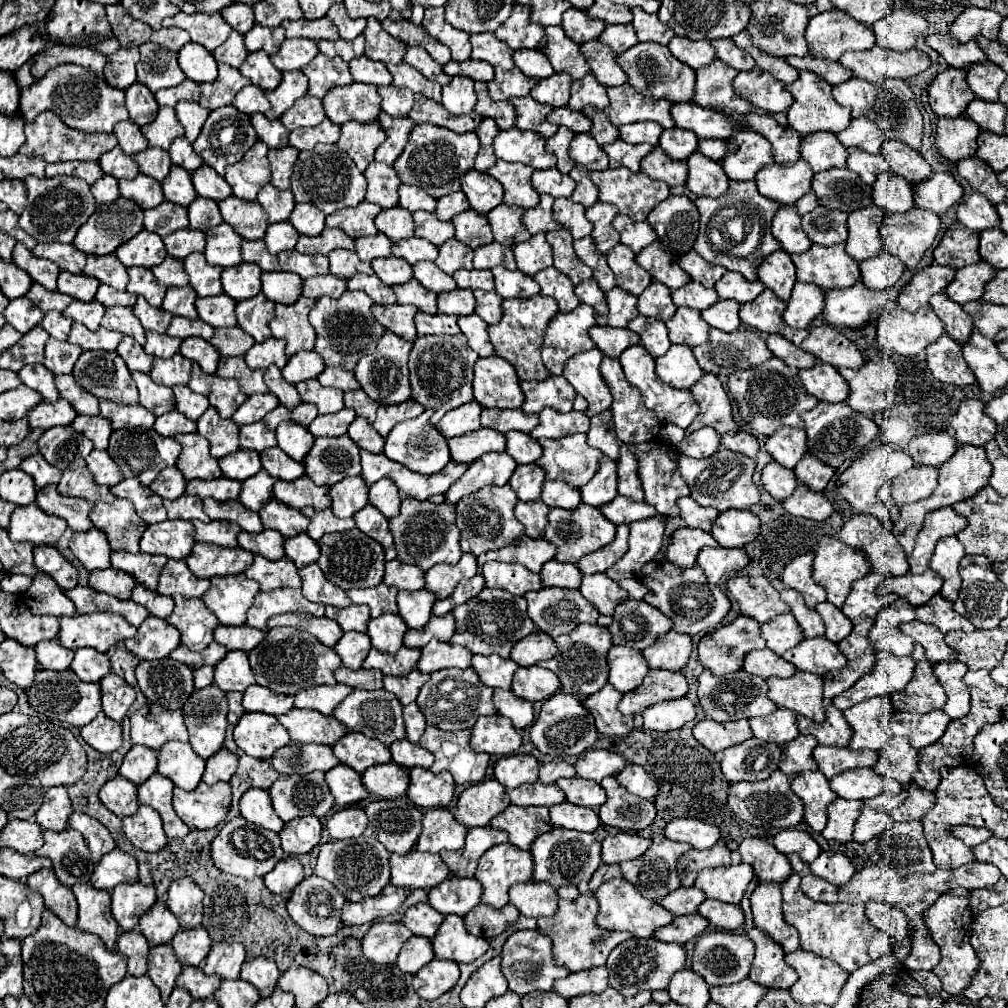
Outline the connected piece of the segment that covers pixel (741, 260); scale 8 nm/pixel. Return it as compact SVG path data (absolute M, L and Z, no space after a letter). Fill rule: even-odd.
M730 180L730 188L722 196L718 196L718 198L700 196L700 198L696 198L696 206L698 206L698 212L700 212L700 232L698 232L698 240L694 244L694 250L706 262L710 262L710 264L720 264L726 270L740 272L750 282L758 280L756 270L762 264L762 260L768 254L780 250L778 240L770 232L772 216L776 214L776 210L780 208L780 204L774 202L774 200L766 200L758 192L758 188L756 188L756 184L752 180L750 182ZM736 224L738 224L738 228L734 228ZM750 232L758 234L758 246L756 246L756 250L752 254L746 254L746 256L736 256L734 248L740 246Z

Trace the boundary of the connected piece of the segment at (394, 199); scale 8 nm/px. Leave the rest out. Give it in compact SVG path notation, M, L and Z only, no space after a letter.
M372 162L366 172L364 172L366 180L368 180L368 192L366 192L366 200L380 204L382 208L394 208L398 206L398 186L400 180L394 172L392 166L380 164L380 162Z

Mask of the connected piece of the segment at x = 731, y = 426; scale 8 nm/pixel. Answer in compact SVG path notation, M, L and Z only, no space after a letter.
M704 374L694 388L690 388L694 394L700 414L694 418L694 422L688 426L688 432L700 430L704 426L714 428L720 434L726 434L730 430L738 430L738 424L732 418L732 406L730 400L720 384L720 380L714 374Z

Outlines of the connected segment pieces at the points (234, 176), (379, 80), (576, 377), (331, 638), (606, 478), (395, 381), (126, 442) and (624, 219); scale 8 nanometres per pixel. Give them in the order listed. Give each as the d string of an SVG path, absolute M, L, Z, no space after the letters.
M260 140L246 152L246 156L226 168L224 180L230 184L232 194L242 200L256 200L258 190L270 182L270 164L266 158L266 144Z
M366 56L350 60L350 74L356 82L374 84L374 86L388 86L392 82L392 76L384 62L374 62Z
M592 348L570 358L564 368L564 378L574 386L580 396L586 398L586 414L590 418L604 410L610 410L612 404L612 392L600 374L602 358L602 352L598 352L598 348Z
M278 614L278 616L272 616L268 620L268 628L274 628L274 626L296 626L296 628L302 628L310 634L314 634L324 646L334 646L340 638L342 638L342 628L338 622L330 620L330 618L316 618L316 616L310 616L310 614Z
M602 456L600 468L594 474L594 478L580 488L582 502L600 508L602 504L608 504L616 498L616 462L610 460L608 456Z
M386 332L378 340L376 354L364 356L356 364L356 368L354 368L356 380L360 382L362 390L378 404L400 404L402 400L410 400L412 390L410 390L410 382L408 382L408 366L406 364L408 364L412 346L414 346L414 342L406 342L398 336L394 336L394 332Z
M120 428L114 430L110 436L110 446L108 446L108 454L110 458L120 466L120 470L124 472L124 478L138 478L142 484L152 484L152 480L160 474L160 470L164 470L166 466L174 466L180 454L180 444L174 438L162 438L158 432L154 430L146 430L146 428Z
M618 214L618 216L614 218L612 226L620 232L620 238L622 238L620 242L626 244L626 246L630 246L636 254L638 254L644 246L648 246L650 242L654 242L654 240L658 238L656 232L650 228L650 224L648 224L646 220L636 222L636 220L630 220L630 216Z

